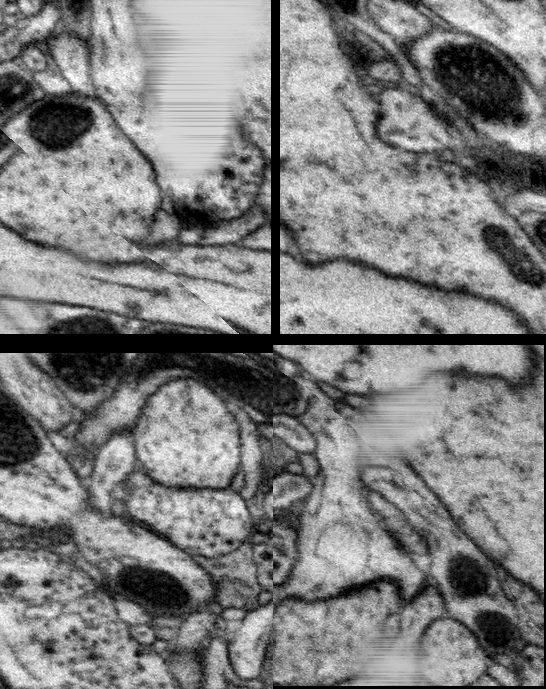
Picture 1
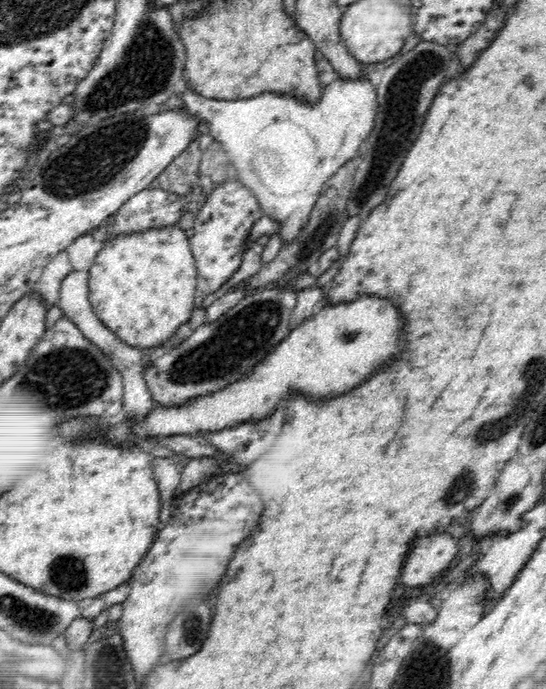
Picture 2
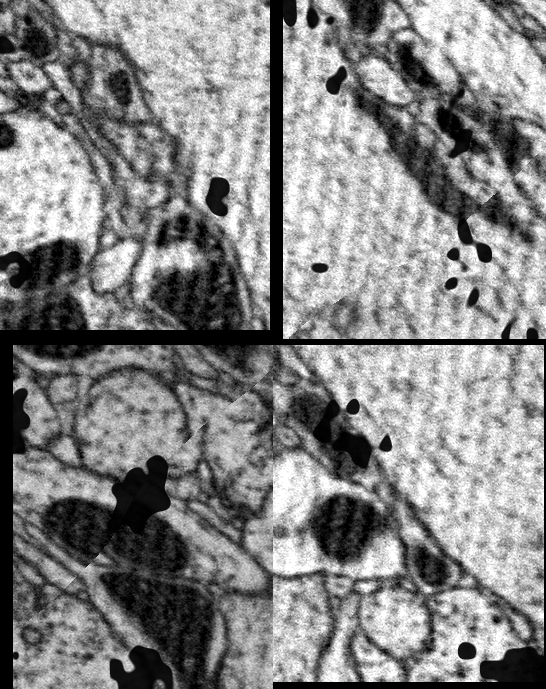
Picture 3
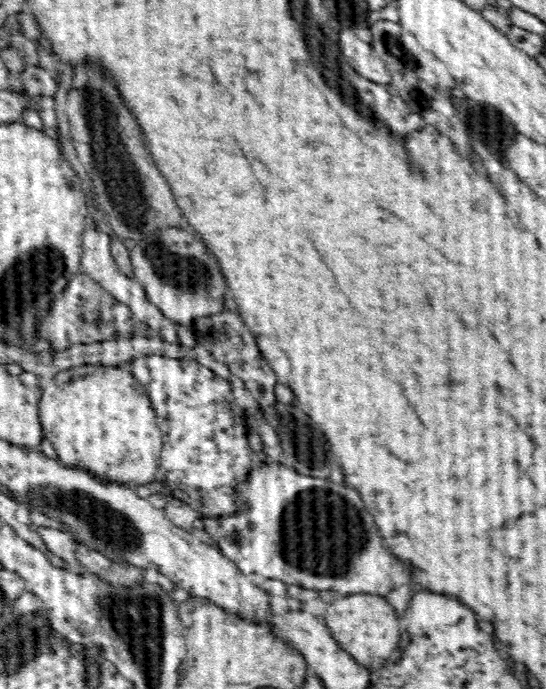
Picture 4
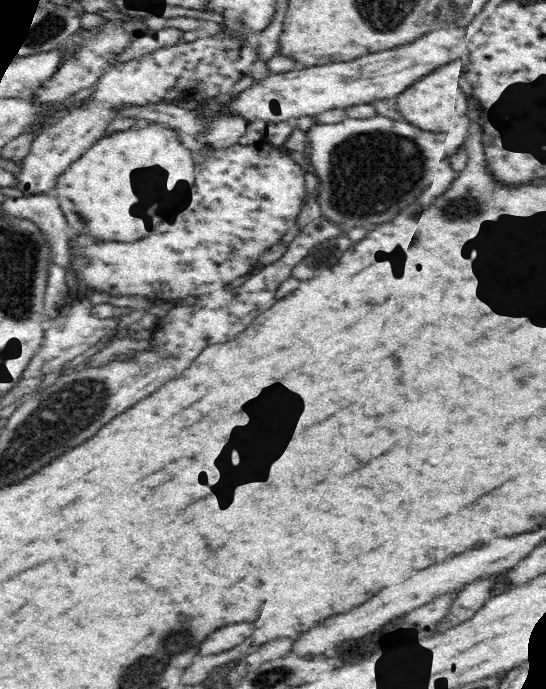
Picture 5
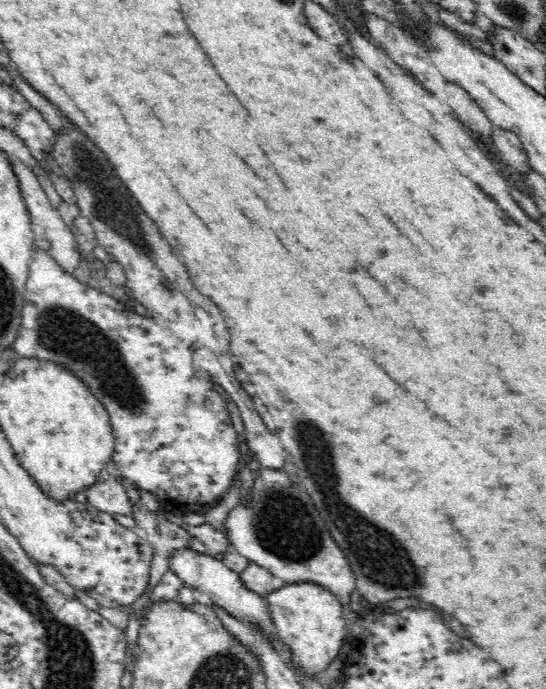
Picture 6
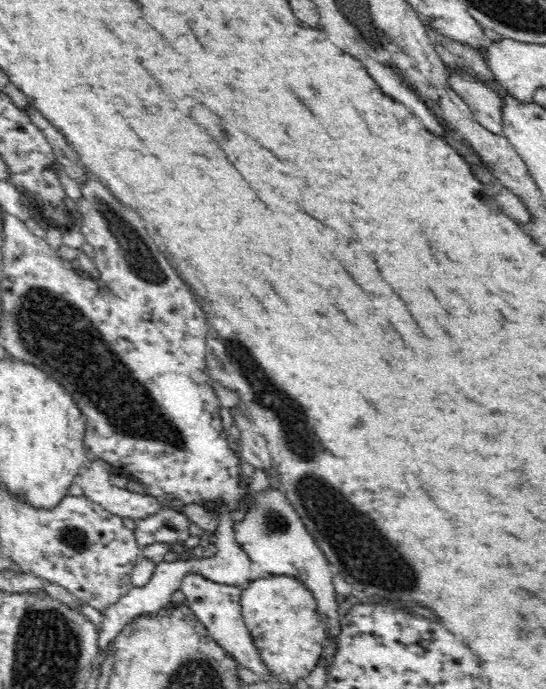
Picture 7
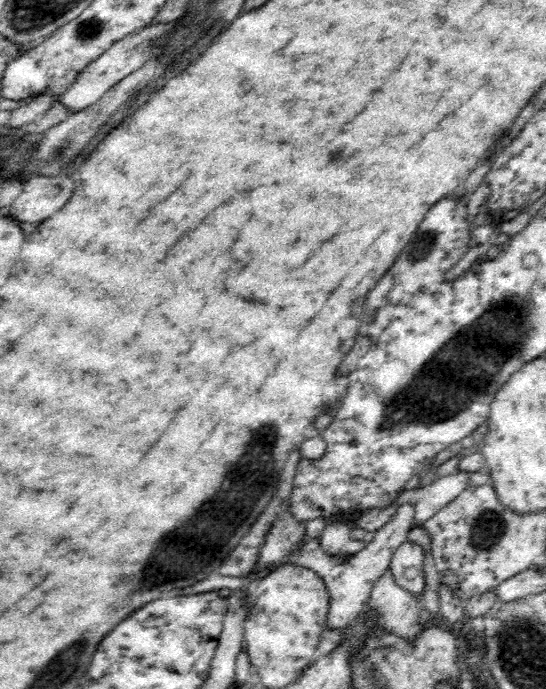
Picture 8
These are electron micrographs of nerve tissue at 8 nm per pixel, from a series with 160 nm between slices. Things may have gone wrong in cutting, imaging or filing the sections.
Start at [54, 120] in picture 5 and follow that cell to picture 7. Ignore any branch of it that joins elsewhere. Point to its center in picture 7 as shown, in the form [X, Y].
[78, 545]

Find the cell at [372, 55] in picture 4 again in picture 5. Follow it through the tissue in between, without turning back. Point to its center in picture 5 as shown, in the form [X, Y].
[226, 638]

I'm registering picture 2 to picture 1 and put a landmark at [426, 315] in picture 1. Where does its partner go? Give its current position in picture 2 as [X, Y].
[429, 332]

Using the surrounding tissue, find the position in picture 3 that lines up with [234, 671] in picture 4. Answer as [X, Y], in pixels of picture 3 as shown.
[255, 665]

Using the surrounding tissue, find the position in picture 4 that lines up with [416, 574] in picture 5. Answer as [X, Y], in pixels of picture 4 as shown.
[494, 202]

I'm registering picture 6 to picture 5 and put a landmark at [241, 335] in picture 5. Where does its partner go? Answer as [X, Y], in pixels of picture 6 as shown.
[241, 327]

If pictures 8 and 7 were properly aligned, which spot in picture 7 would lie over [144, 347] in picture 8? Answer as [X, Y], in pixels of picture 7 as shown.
[401, 347]

